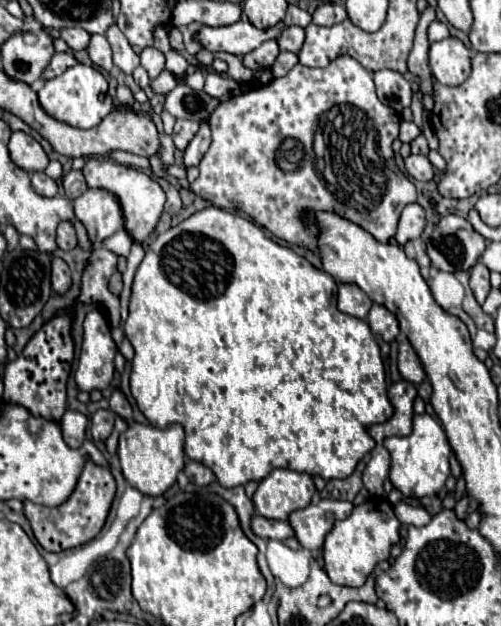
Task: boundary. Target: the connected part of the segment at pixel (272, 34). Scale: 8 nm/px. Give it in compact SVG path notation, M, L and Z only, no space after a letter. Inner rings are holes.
M242 19L234 25L224 25L224 27L202 27L198 33L198 41L202 47L214 51L228 51L234 55L246 55L264 41L278 39L282 31L286 29L284 21L276 23L274 27L268 29L258 29L254 27L248 19Z

